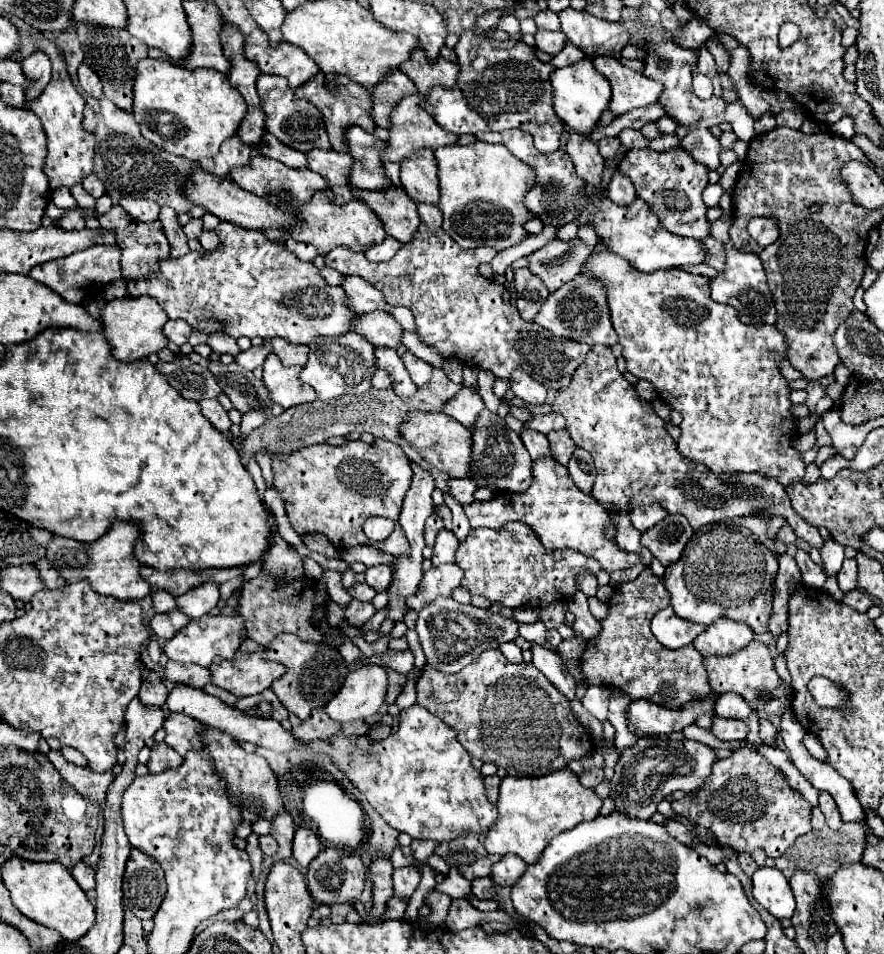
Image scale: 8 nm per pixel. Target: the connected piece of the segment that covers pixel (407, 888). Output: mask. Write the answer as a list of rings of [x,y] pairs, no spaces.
[[[395,868],[393,872],[393,888],[395,896],[411,898],[421,880],[421,872],[417,868]]]

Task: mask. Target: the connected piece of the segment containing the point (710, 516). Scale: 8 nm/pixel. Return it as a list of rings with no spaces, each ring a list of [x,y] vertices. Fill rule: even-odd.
[[[591,348],[587,360],[573,374],[571,386],[559,390],[553,410],[565,416],[573,442],[593,454],[597,468],[593,496],[603,508],[607,508],[607,512],[617,516],[617,544],[623,550],[641,556],[640,564],[610,574],[610,586],[617,587],[635,580],[652,561],[651,552],[639,542],[641,534],[629,520],[635,506],[649,502],[659,502],[669,514],[685,516],[693,528],[749,514],[765,514],[769,518],[783,516],[799,538],[815,548],[823,546],[819,530],[805,524],[805,520],[793,512],[789,496],[777,480],[757,476],[757,472],[749,476],[733,476],[733,480],[721,480],[721,476],[713,476],[709,468],[699,468],[699,464],[681,460],[681,452],[677,452],[675,440],[665,430],[665,422],[653,412],[649,402],[637,396],[635,388],[617,370],[611,348]]]

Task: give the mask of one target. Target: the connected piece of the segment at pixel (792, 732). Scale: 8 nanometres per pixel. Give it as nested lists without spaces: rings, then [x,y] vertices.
[[[785,712],[785,716],[781,718],[781,726],[779,726],[779,734],[781,734],[781,738],[783,738],[783,742],[785,742],[785,746],[787,746],[787,750],[789,750],[789,758],[791,758],[791,762],[797,766],[797,770],[813,784],[813,788],[817,788],[817,790],[825,790],[825,792],[829,792],[831,796],[833,796],[833,800],[837,802],[837,808],[839,808],[839,812],[841,812],[841,818],[843,818],[843,822],[853,822],[853,820],[863,820],[865,818],[865,812],[861,810],[861,806],[859,806],[859,800],[855,798],[855,792],[853,792],[853,786],[849,784],[849,780],[845,780],[835,768],[831,768],[827,762],[821,762],[821,760],[817,760],[817,758],[813,758],[809,752],[807,752],[807,748],[803,746],[803,742],[801,742],[801,738],[805,736],[805,728],[801,726],[801,724],[797,724],[795,722],[795,718],[793,718],[793,712]]]

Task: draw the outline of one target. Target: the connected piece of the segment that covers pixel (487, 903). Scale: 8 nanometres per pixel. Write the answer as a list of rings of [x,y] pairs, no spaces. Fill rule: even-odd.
[[[469,894],[469,896],[467,896],[467,900],[469,900],[469,902],[480,911],[488,912],[501,909],[501,906],[495,899],[480,900],[473,894]]]

